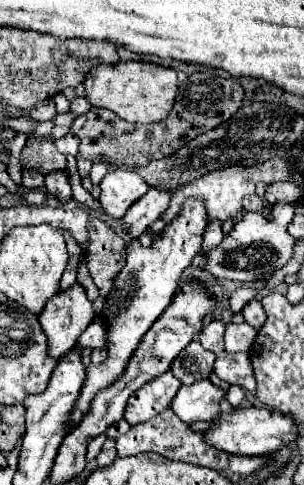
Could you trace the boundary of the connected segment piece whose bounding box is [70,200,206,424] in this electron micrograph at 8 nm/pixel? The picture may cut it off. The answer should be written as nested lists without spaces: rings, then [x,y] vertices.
[[[190,200],[190,204],[186,204],[186,208],[182,210],[182,216],[178,216],[172,224],[168,224],[164,234],[158,240],[154,240],[150,248],[144,248],[138,240],[134,240],[128,246],[126,266],[116,276],[116,284],[110,296],[104,300],[104,308],[102,308],[102,314],[106,314],[106,318],[112,320],[108,362],[102,368],[94,364],[88,366],[90,368],[88,380],[82,386],[82,396],[78,396],[78,406],[74,408],[74,416],[70,416],[72,424],[80,422],[80,418],[88,412],[92,396],[96,396],[96,392],[100,392],[102,388],[110,386],[122,374],[124,366],[134,354],[134,348],[140,344],[140,338],[156,322],[156,318],[170,306],[182,272],[190,266],[194,254],[200,252],[204,230],[206,230],[206,210],[202,208],[202,204],[198,204],[198,200]]]

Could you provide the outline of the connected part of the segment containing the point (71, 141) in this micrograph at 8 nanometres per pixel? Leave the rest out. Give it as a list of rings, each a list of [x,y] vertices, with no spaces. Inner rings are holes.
[[[68,134],[68,136],[64,136],[64,138],[58,140],[58,150],[62,150],[64,154],[76,156],[78,146],[80,146],[80,140],[78,140],[78,136],[74,136],[74,134]]]

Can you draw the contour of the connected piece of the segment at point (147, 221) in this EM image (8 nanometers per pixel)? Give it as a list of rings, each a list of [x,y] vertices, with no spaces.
[[[150,188],[134,204],[134,208],[130,208],[130,212],[126,212],[124,224],[130,230],[132,238],[138,238],[154,220],[158,220],[166,212],[166,208],[170,204],[170,198],[172,198],[172,192]]]

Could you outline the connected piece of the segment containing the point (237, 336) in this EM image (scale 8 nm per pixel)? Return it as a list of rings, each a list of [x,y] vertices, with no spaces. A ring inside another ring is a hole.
[[[242,322],[242,324],[228,324],[226,334],[224,334],[224,342],[226,342],[226,350],[228,352],[248,352],[248,348],[252,346],[254,338],[256,338],[256,328]]]

